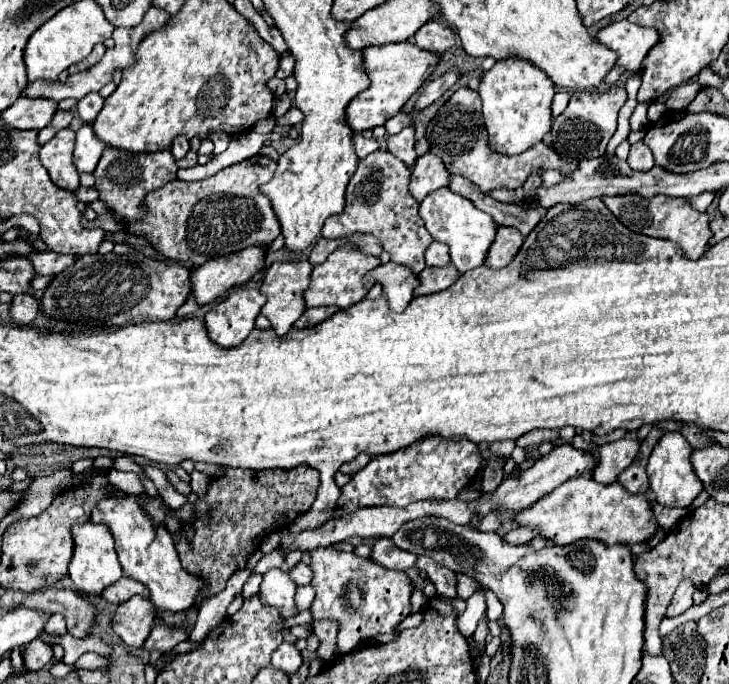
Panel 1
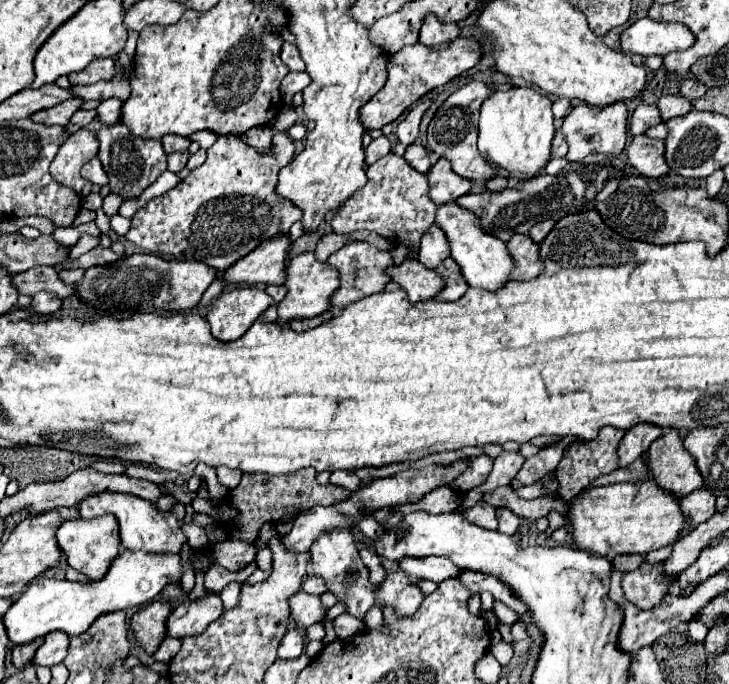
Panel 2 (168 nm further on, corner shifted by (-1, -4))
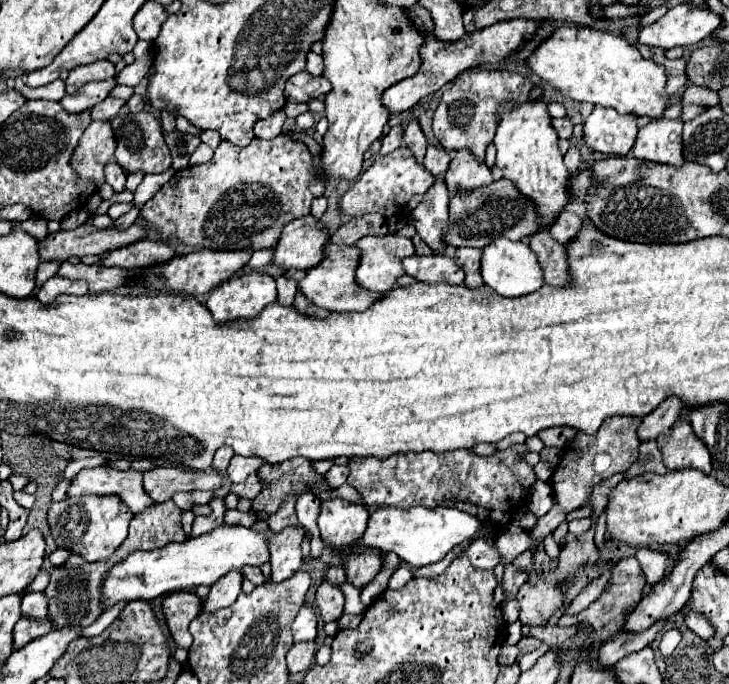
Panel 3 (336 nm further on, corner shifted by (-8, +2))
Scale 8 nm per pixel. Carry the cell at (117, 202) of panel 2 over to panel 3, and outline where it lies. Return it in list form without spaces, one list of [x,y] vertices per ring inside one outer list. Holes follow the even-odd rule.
[[[173,168],[165,170],[163,174],[147,174],[147,176],[141,180],[141,184],[137,186],[137,190],[133,192],[133,204],[141,210],[141,208],[145,206],[145,202],[147,202],[169,178],[173,178],[173,174],[175,174]]]

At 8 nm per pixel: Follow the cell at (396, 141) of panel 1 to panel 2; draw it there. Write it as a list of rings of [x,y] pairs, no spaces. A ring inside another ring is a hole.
[[[412,144],[412,148],[406,148],[404,158],[406,158],[406,162],[408,162],[412,168],[416,168],[416,170],[422,172],[422,174],[428,174],[428,170],[432,168],[428,150],[426,150],[422,144]]]

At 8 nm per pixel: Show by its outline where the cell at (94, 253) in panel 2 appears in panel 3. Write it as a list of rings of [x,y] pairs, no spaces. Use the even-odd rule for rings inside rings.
[[[139,240],[129,246],[121,246],[115,250],[109,250],[101,256],[101,264],[105,266],[119,266],[119,268],[139,268],[149,266],[153,262],[165,262],[175,256],[175,250],[165,242],[153,242],[153,240]]]

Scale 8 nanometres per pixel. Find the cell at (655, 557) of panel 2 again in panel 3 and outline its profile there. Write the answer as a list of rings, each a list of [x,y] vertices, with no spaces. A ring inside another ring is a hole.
[[[639,548],[635,558],[639,560],[643,572],[647,574],[647,582],[653,584],[655,580],[659,580],[667,568],[667,558],[671,554],[669,552],[659,552],[659,550],[651,550],[651,548]]]

